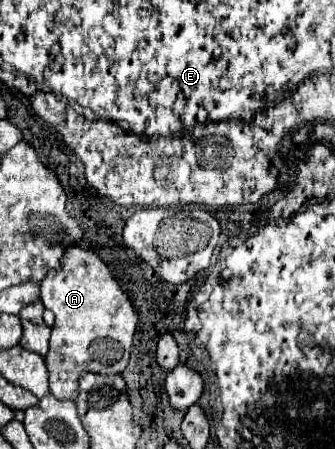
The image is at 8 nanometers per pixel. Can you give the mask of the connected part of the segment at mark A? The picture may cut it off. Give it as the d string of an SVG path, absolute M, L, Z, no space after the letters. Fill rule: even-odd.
M69 246L61 256L59 270L51 270L39 286L43 306L55 314L49 352L45 356L51 394L75 400L77 378L83 372L121 374L129 362L131 340L139 318L105 262L85 248Z

